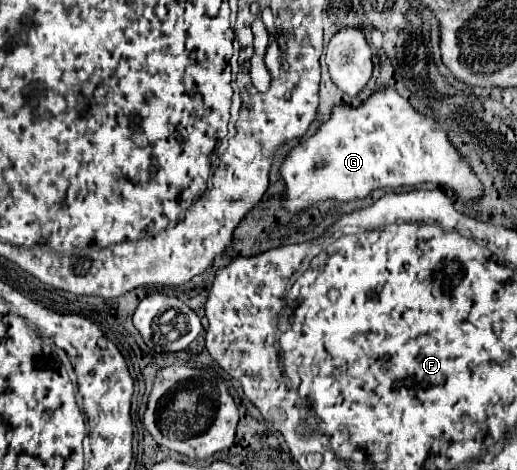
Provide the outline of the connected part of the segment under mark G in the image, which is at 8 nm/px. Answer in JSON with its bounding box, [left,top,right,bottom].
[281,88,481,212]

